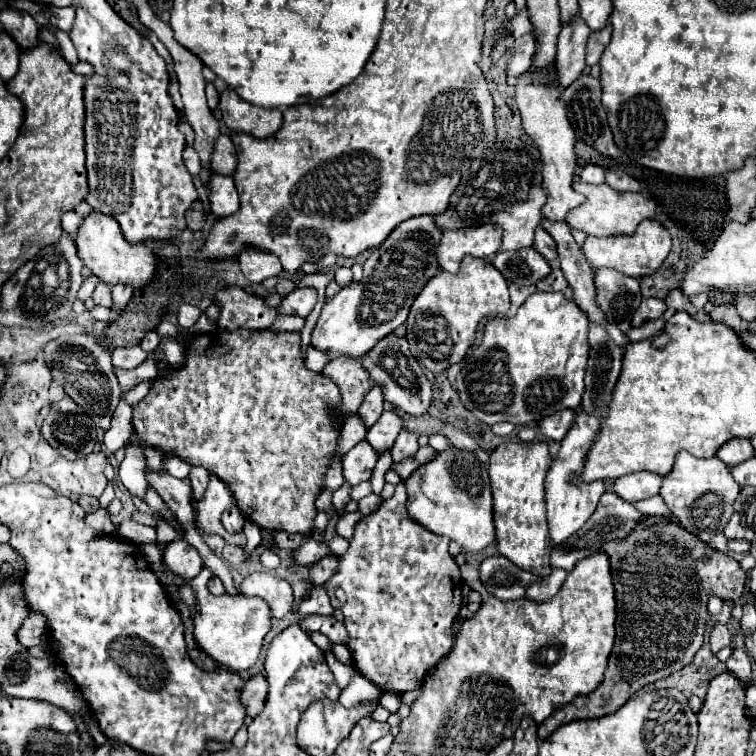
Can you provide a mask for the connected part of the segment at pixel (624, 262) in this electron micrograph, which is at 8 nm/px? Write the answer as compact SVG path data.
M643 220L637 226L637 232L633 236L611 236L611 238L595 238L587 236L581 252L585 254L587 262L593 268L613 268L625 276L649 276L657 272L657 268L663 264L671 250L671 236L669 232L655 220Z

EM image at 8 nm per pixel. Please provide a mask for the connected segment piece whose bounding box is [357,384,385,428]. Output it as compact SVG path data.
M373 384L373 388L371 388L369 394L365 396L361 408L357 410L357 414L363 418L363 422L365 422L367 428L371 428L371 426L375 424L375 420L381 416L381 412L383 412L383 402L385 402L385 398L383 398L381 386L379 386L379 384Z

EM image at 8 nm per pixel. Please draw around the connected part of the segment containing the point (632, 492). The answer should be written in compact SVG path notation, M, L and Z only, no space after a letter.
M635 472L629 476L617 478L611 488L625 500L635 502L635 500L643 500L643 498L651 498L659 494L663 478L665 476L659 476L655 472Z

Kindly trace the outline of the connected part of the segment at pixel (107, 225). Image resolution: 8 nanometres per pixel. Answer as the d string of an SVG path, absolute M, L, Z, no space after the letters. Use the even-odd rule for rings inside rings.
M93 212L87 216L77 234L77 252L83 264L105 284L129 284L135 290L149 286L157 276L157 256L147 248L145 242L129 244L121 232L121 226L113 216Z

